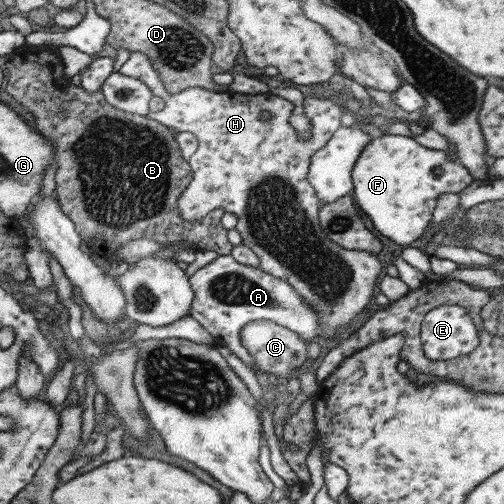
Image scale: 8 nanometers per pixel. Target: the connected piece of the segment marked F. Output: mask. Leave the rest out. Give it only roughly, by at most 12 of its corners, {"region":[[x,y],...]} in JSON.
{"region":[[372,138],[352,193],[401,247],[473,179],[442,146]]}

